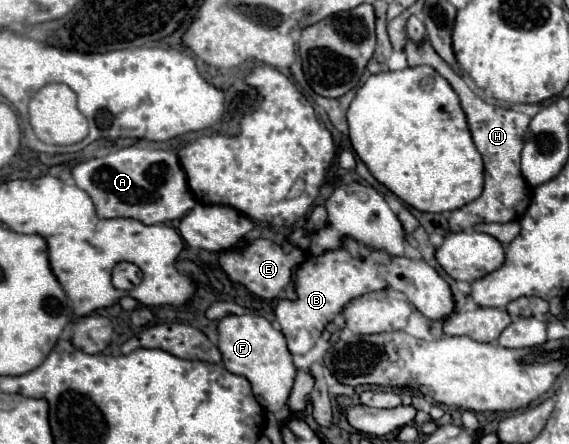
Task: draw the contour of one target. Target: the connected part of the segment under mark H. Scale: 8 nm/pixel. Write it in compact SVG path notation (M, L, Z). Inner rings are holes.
M408 42L406 44L406 56L408 56L408 66L420 66L420 64L432 66L440 76L444 76L448 80L448 84L454 88L454 92L458 94L458 98L462 102L474 144L476 144L476 148L484 160L484 170L486 170L484 172L484 192L480 198L472 200L470 204L450 212L450 218L448 218L450 230L452 232L464 232L464 230L470 230L478 222L514 222L514 220L520 220L524 216L528 204L530 204L530 198L532 198L532 188L528 186L528 182L524 180L524 176L520 172L520 152L524 146L524 134L528 130L530 116L484 102L468 86L468 82L462 76L458 76L452 68L448 68L448 64L444 64L444 60L440 60L440 56L436 56L430 42L424 42L422 46Z

